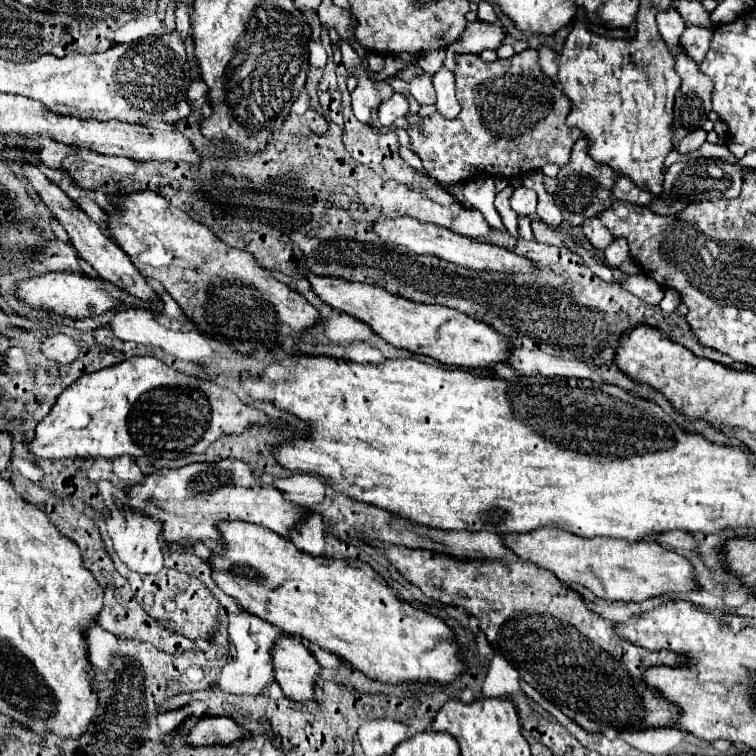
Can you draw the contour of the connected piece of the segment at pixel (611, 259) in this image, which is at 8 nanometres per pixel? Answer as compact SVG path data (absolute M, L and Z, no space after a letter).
M616 237L616 239L608 245L608 249L604 249L604 253L606 253L608 263L614 265L614 267L618 267L618 265L630 255L630 249L628 249L628 243L624 241L624 237Z

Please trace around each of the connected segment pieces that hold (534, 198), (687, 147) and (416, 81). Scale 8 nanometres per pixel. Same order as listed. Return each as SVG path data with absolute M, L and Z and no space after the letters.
M518 187L510 199L512 209L520 215L520 217L530 217L530 213L536 213L536 205L538 205L538 195L532 189L526 187Z
M696 129L696 131L688 133L688 135L678 143L678 151L680 151L682 155L688 155L688 153L696 151L704 141L706 141L706 131L704 131L704 129Z
M428 73L416 75L410 83L408 83L408 91L412 93L412 97L420 103L420 105L432 105L436 101L434 97L434 89L432 89L432 77Z

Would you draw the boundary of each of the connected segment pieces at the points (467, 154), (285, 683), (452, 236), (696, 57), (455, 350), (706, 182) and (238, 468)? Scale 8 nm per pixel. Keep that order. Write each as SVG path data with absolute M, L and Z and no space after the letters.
M526 49L510 59L496 59L492 63L484 63L478 55L458 55L454 77L456 99L460 103L458 117L444 119L440 113L434 113L430 117L422 117L418 125L408 125L410 149L422 159L424 171L430 177L440 183L464 183L478 173L488 177L516 177L542 169L546 163L556 163L560 167L568 163L568 153L582 133L564 125L570 101L556 83L542 73L536 49Z
M280 637L272 647L274 681L282 693L298 703L314 703L314 681L320 665L294 637Z
M400 217L400 219L392 219L392 221L382 219L382 221L378 221L374 225L374 229L386 241L406 245L414 253L430 253L430 255L442 257L442 259L446 259L450 263L456 263L456 265L462 265L462 267L492 269L492 271L522 271L522 273L534 271L534 265L528 259L524 259L524 257L520 257L516 253L510 253L510 251L506 251L502 247L496 247L496 245L478 243L474 239L462 237L458 233L452 233L446 227L438 227L438 225L432 225L432 223L420 223L420 221L410 219L410 217Z
M688 25L684 35L680 37L680 47L684 49L684 53L688 53L688 57L692 57L692 61L702 61L704 53L710 49L710 41L714 35L716 25L708 25L708 27L700 27L700 25Z
M300 269L300 273L324 303L366 323L376 335L394 347L402 347L414 355L432 357L448 367L466 369L488 369L494 363L508 361L510 357L506 337L500 337L500 333L496 333L490 325L476 321L456 309L416 303L406 297L392 295L382 287L372 287L368 283L356 283L342 277L318 277L304 269Z
M690 157L668 167L664 175L664 191L658 199L668 203L696 203L702 199L736 199L744 183L744 171L740 165L730 165L722 159Z
M232 459L218 461L216 465L192 463L180 469L156 471L148 475L144 483L128 491L124 507L160 517L166 541L176 545L186 545L188 537L196 541L218 541L220 531L216 529L216 523L220 521L248 521L286 537L288 531L292 531L306 515L300 505L284 499L284 493L274 485L258 485L258 477L248 469L248 465Z

